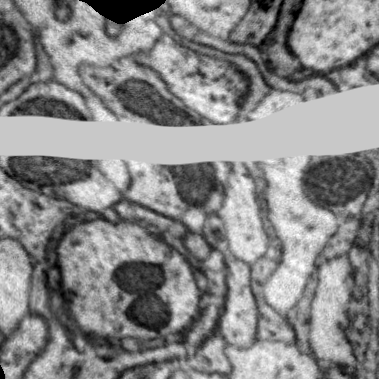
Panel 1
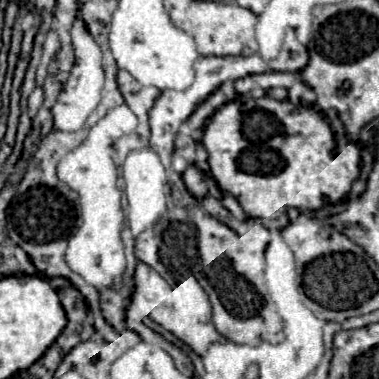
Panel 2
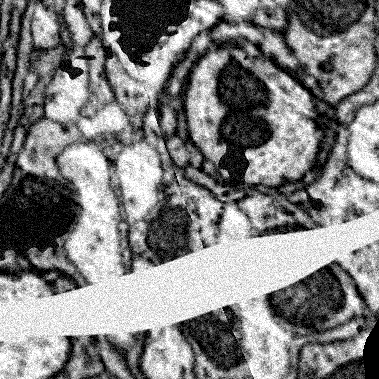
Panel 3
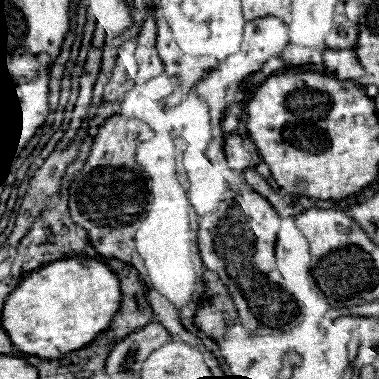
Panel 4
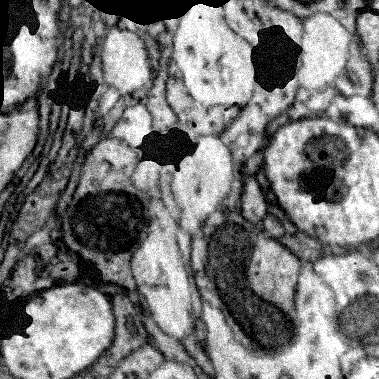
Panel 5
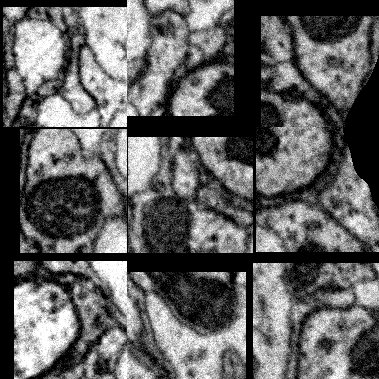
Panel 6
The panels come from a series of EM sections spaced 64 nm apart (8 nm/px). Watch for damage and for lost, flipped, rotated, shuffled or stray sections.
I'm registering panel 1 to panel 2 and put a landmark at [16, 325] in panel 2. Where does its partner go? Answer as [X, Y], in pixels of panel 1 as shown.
[330, 22]

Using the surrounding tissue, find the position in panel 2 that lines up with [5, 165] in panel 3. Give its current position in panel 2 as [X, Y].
[15, 172]

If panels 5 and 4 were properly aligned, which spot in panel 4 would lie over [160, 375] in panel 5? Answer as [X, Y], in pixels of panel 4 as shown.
[166, 350]

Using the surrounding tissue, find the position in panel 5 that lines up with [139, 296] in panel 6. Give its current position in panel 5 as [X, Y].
[204, 307]

